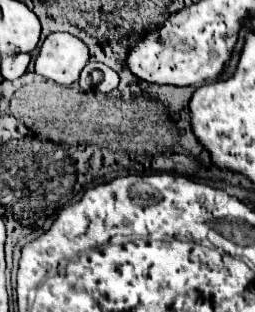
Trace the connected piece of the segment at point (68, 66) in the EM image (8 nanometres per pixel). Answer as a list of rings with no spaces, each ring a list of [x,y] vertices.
[[[51,33],[35,59],[35,73],[59,85],[71,85],[89,61],[89,49],[71,33]]]

